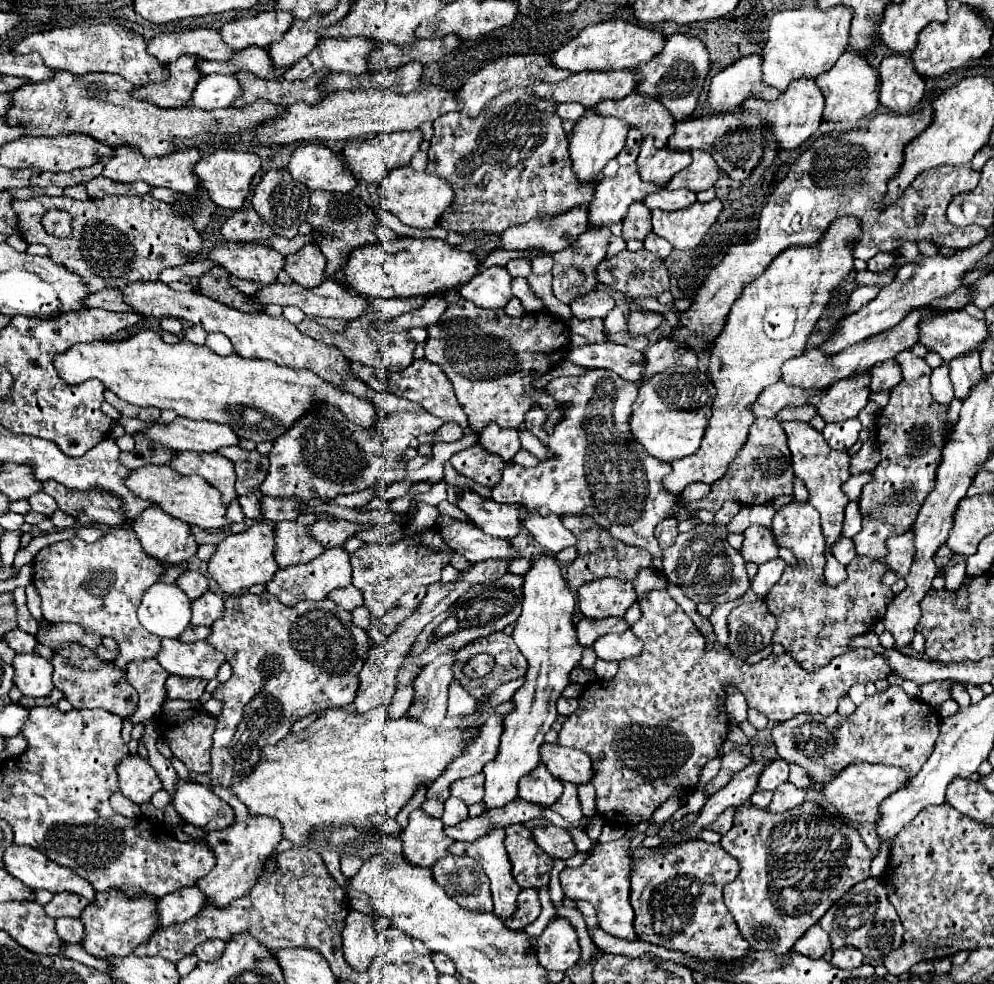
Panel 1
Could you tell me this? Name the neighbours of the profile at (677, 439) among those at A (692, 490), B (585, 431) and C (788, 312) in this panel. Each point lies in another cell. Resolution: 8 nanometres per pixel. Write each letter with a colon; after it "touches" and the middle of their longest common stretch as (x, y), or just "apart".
A: apart
B: touches (638, 441)
C: touches (707, 423)

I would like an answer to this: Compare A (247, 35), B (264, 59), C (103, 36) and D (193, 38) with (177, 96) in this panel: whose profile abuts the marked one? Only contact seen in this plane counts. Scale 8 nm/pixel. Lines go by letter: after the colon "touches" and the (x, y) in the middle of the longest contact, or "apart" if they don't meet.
A: apart
B: touches (198, 68)
C: touches (157, 82)
D: touches (183, 55)

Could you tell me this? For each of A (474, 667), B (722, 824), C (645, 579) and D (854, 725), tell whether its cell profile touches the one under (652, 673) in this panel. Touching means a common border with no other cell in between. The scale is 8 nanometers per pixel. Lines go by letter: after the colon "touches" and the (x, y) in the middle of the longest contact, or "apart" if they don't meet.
A: apart
B: apart
C: touches (651, 591)
D: touches (807, 713)

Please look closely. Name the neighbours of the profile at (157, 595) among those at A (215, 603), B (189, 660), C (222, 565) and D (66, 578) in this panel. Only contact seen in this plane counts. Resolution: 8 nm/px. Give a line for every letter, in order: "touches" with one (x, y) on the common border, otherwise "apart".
A: touches (191, 612)
B: touches (170, 637)
C: apart
D: touches (137, 614)

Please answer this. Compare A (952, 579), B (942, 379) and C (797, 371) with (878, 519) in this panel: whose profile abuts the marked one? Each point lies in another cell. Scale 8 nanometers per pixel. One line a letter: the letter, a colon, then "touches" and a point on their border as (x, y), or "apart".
A: apart
B: touches (930, 392)
C: touches (900, 352)

